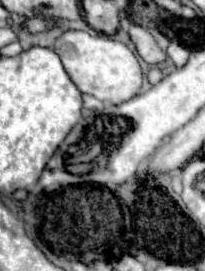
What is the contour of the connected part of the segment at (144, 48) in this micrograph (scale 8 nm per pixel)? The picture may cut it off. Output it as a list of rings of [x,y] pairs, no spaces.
[[[130,22],[128,32],[130,32],[132,40],[136,42],[136,48],[138,48],[140,56],[144,58],[144,62],[148,62],[150,66],[158,66],[158,64],[166,62],[164,50],[158,48],[158,44],[154,42],[154,38],[152,38],[144,28],[140,28],[140,26],[136,26],[136,24]]]

